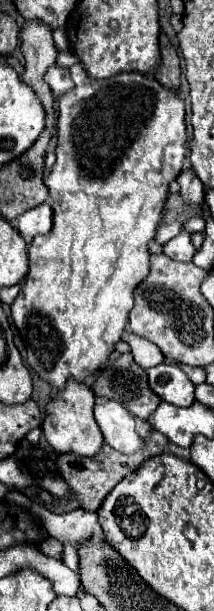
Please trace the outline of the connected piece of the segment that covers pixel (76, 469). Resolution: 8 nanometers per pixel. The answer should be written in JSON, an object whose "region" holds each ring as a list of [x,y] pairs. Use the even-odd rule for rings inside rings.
{"region":[[[136,418],[136,430],[138,430],[140,436],[144,436],[144,438],[148,438],[148,440],[146,440],[144,450],[140,450],[140,452],[136,452],[136,454],[132,454],[132,456],[124,456],[124,454],[120,454],[120,452],[114,452],[112,446],[108,446],[108,450],[106,450],[106,448],[100,450],[100,452],[98,452],[96,456],[92,456],[92,458],[76,456],[76,454],[60,454],[60,458],[58,458],[60,474],[62,474],[62,478],[70,484],[70,488],[72,488],[72,492],[74,492],[74,496],[78,498],[78,502],[80,502],[82,508],[88,508],[90,512],[96,512],[96,510],[100,508],[102,500],[108,496],[108,492],[110,492],[126,474],[130,474],[134,468],[138,468],[146,458],[164,452],[164,446],[168,444],[168,440],[164,438],[164,434],[162,434],[162,446],[160,446],[156,440],[152,440],[152,438],[154,438],[154,428],[152,428],[146,420]]]}

